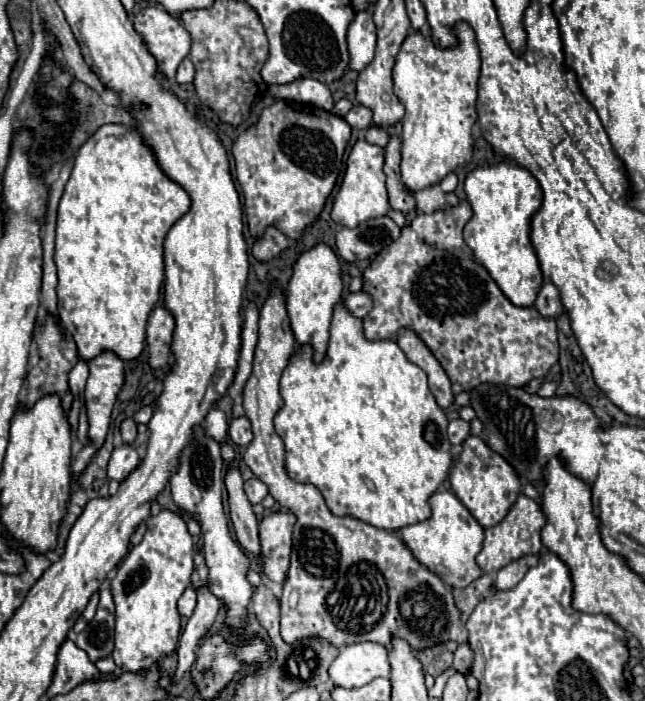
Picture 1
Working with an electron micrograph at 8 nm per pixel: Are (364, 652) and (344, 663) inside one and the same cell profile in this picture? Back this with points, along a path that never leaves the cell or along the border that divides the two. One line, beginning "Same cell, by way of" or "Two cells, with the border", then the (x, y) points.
Same cell, by way of (353, 658)

